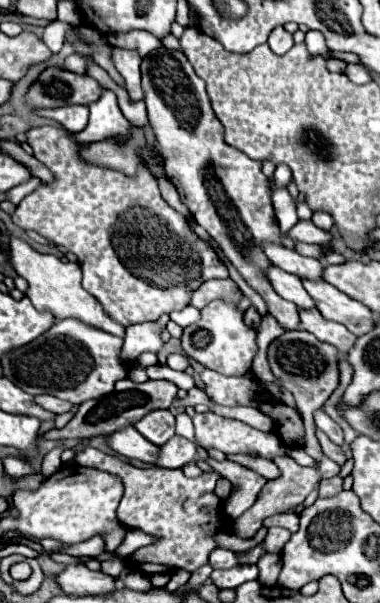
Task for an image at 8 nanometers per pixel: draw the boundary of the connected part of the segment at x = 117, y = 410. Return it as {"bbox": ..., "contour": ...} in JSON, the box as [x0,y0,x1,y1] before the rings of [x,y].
{"bbox":[46,378,178,440],"contour":[[[128,378],[118,380],[110,394],[80,404],[74,418],[64,428],[54,428],[54,430],[46,432],[46,438],[52,438],[52,440],[62,440],[62,438],[82,440],[82,438],[112,434],[116,430],[122,430],[122,428],[128,428],[128,426],[136,424],[136,420],[140,420],[142,416],[146,416],[152,410],[170,408],[172,400],[176,398],[176,392],[178,392],[176,384],[172,384],[168,380],[148,380],[144,384],[136,384]]]}

